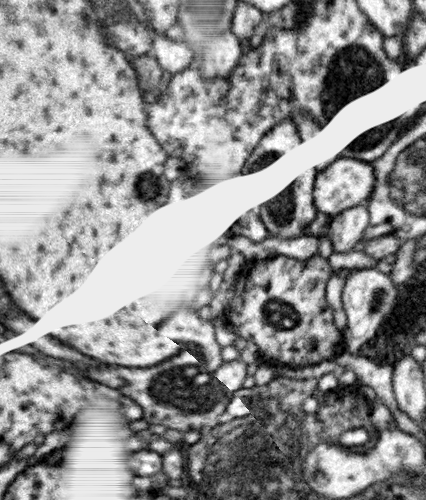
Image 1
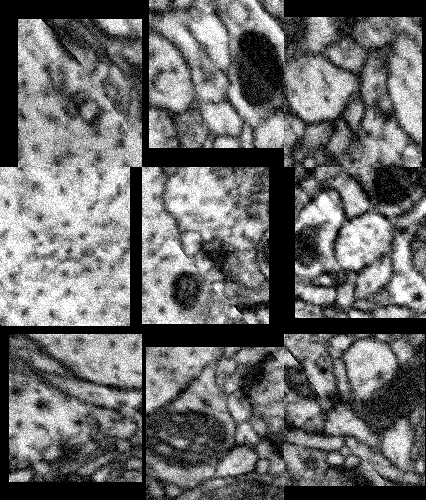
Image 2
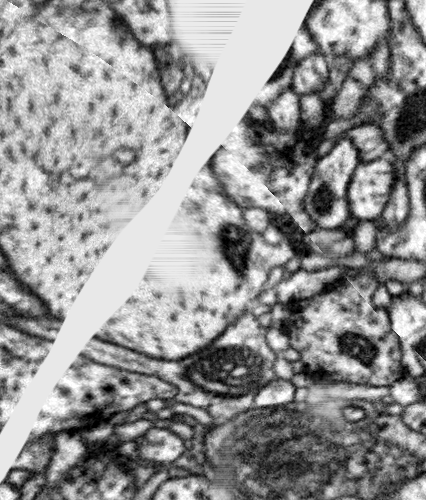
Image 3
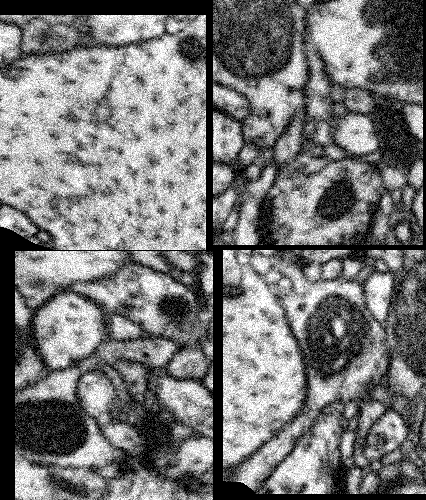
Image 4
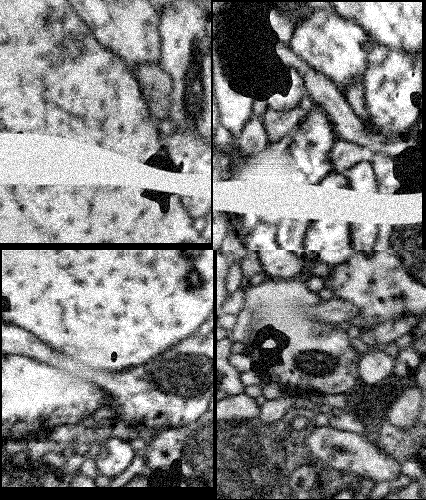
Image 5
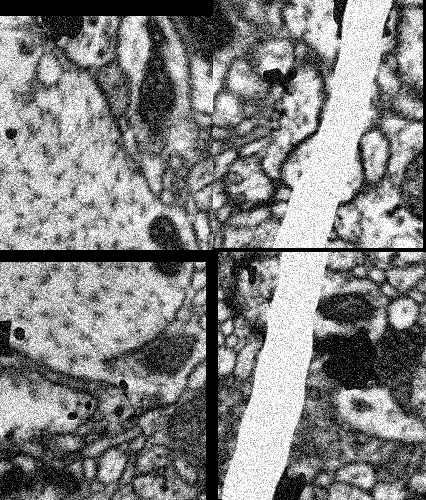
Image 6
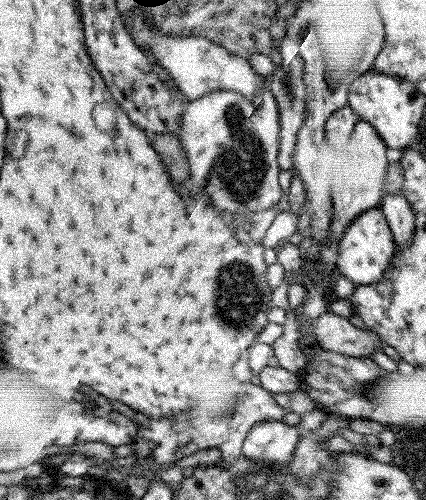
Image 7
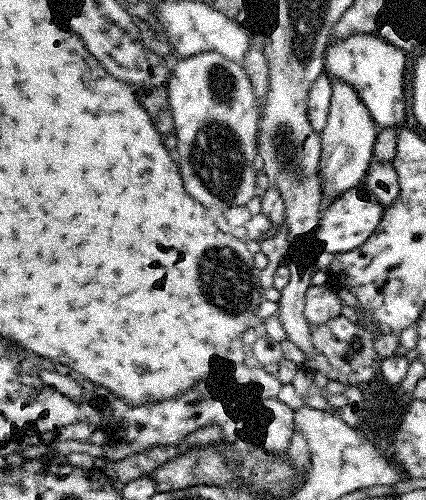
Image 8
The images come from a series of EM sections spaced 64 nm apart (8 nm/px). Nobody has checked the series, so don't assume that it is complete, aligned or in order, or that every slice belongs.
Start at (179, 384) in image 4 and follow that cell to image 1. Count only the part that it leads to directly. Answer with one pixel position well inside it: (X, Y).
(287, 203)

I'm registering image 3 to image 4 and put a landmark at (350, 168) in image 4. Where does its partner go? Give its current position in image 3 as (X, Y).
(398, 352)

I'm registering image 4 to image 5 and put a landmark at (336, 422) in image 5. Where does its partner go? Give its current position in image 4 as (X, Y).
(410, 195)

